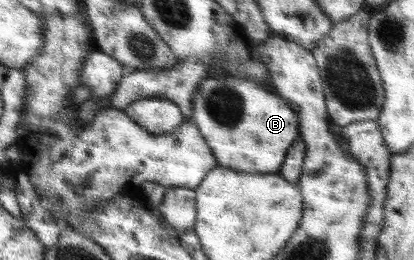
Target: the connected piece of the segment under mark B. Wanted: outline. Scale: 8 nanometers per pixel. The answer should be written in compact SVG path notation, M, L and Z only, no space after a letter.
M218 72L201 81L192 99L191 121L195 122L201 136L207 140L218 166L251 174L276 174L283 166L287 150L300 137L298 113L284 103L277 93L261 87L253 79L239 79L233 75L225 75L227 79L221 77L223 75Z

